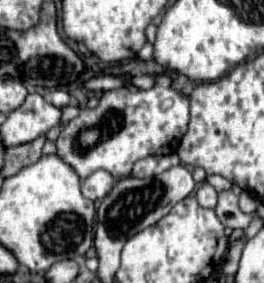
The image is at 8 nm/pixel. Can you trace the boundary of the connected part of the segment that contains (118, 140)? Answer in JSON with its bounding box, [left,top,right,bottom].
[57,75,189,181]

